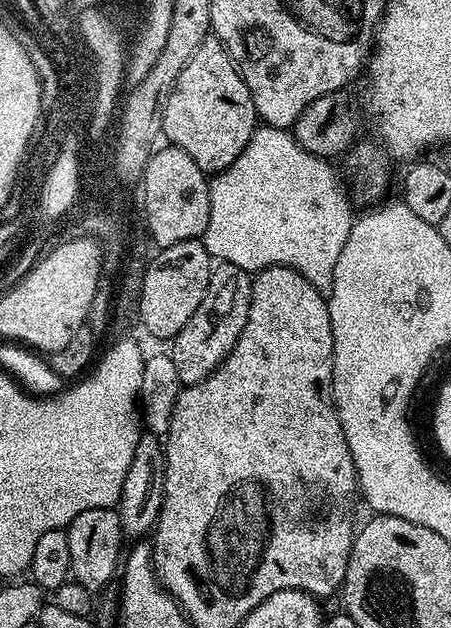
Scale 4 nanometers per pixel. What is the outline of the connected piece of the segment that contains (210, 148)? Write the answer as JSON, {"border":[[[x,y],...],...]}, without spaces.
{"border":[[[209,36],[193,52],[189,64],[181,68],[181,72],[175,81],[175,87],[167,98],[163,109],[162,137],[168,143],[181,148],[192,159],[197,168],[201,168],[204,174],[214,176],[229,168],[253,136],[257,127],[257,115],[253,96],[249,96],[249,88],[245,80],[239,75],[239,69],[235,67],[235,61],[229,56],[229,52],[219,43],[218,38]]]}

